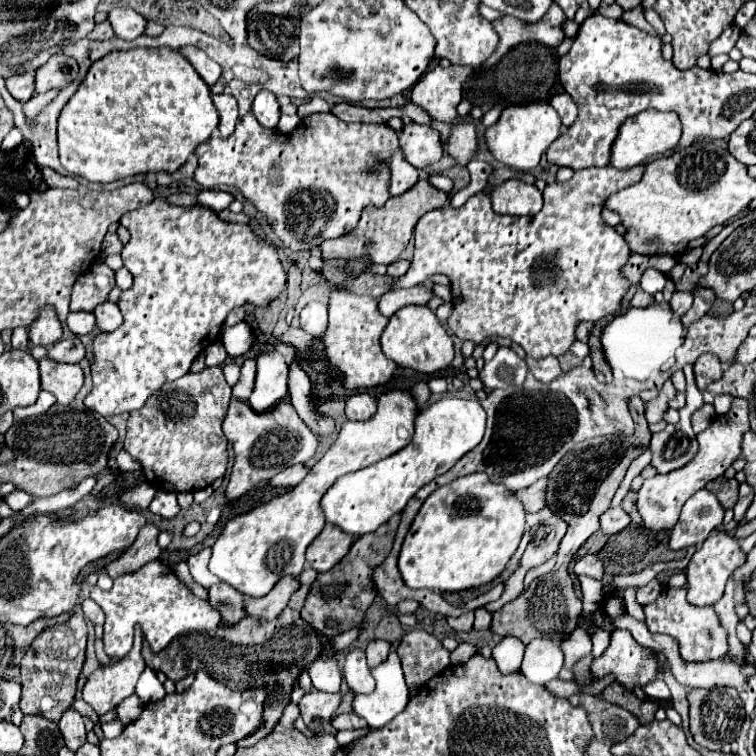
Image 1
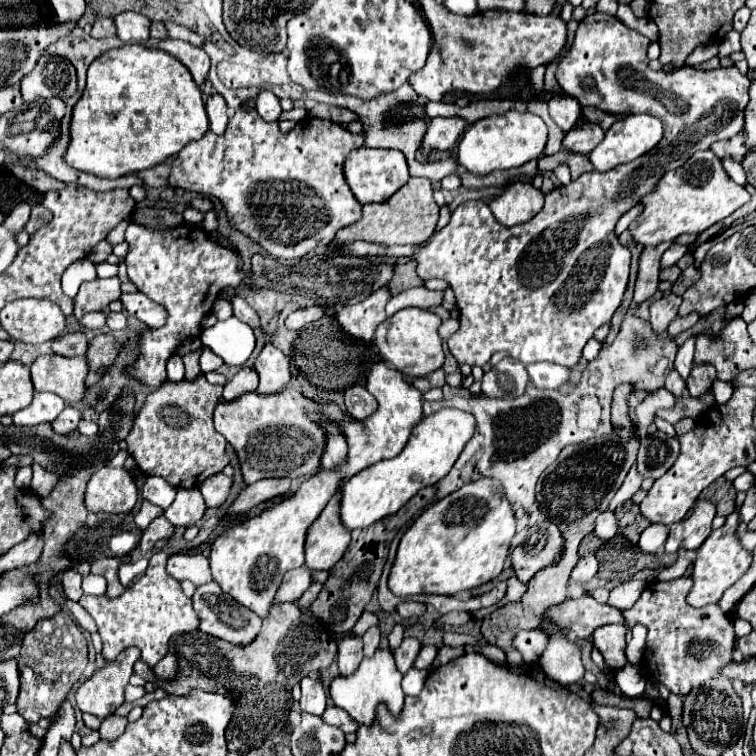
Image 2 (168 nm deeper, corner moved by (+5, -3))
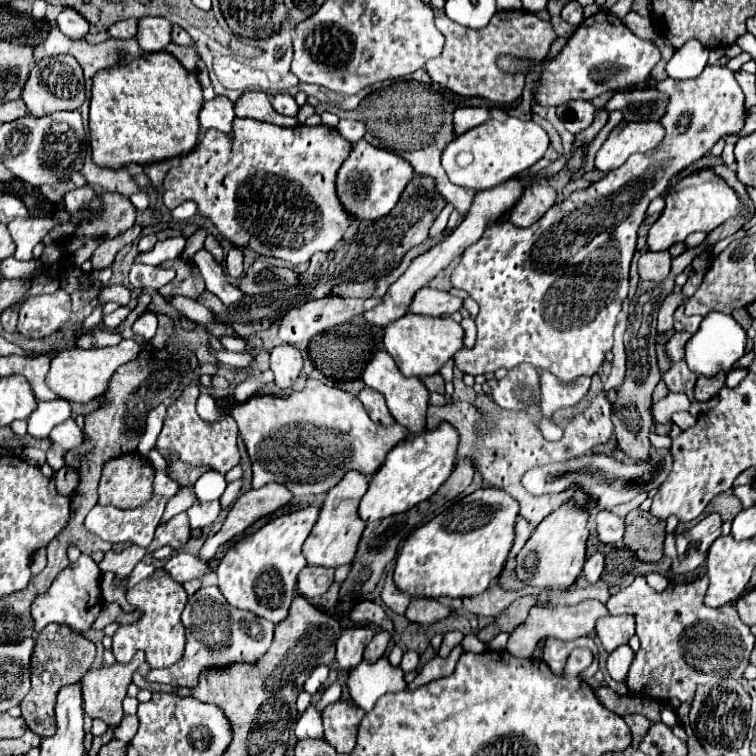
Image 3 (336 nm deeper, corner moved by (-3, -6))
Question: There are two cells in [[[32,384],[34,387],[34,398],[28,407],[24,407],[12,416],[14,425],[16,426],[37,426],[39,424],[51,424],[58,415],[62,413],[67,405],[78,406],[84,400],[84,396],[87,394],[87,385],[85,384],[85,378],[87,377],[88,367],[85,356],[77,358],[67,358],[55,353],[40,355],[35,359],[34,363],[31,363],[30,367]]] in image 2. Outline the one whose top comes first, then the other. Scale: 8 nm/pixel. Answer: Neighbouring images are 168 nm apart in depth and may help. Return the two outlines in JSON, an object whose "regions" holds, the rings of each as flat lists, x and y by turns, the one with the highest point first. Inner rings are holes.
{"regions":[[[40,355,31,363,30,372,35,392,54,393,67,405,78,406,87,394,85,378,88,367,85,356]],[[34,392,30,405,12,416,13,424,16,426,51,424,66,406,66,402,54,393]]]}

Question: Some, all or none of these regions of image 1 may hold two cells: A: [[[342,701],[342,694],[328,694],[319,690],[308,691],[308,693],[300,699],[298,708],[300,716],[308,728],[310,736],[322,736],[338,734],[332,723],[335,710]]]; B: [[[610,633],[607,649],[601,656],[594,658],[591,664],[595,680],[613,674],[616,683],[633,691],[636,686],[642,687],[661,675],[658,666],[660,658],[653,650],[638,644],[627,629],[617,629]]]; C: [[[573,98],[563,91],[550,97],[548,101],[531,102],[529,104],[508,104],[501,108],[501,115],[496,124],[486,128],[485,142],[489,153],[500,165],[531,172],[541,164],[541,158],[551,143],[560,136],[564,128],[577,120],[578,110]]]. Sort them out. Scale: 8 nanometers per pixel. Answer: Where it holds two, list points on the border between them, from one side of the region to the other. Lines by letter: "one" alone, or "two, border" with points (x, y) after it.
A: one
B: one
C: two, border (548, 101), (560, 119), (563, 128)

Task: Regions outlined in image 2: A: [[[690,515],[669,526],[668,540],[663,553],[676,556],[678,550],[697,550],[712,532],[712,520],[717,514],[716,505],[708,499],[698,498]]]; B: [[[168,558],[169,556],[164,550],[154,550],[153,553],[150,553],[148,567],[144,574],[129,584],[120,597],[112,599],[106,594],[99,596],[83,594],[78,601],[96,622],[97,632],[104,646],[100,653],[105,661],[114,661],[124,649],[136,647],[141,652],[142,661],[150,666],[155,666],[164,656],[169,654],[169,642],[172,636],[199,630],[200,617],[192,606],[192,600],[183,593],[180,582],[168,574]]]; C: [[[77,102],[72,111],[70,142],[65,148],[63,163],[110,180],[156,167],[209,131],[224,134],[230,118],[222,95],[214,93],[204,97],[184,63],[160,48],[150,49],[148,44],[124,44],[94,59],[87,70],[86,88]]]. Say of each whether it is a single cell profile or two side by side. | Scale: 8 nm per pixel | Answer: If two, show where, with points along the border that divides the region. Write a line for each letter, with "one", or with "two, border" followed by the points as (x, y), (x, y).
A: one
B: one
C: two, border (204, 97), (205, 112), (211, 130)

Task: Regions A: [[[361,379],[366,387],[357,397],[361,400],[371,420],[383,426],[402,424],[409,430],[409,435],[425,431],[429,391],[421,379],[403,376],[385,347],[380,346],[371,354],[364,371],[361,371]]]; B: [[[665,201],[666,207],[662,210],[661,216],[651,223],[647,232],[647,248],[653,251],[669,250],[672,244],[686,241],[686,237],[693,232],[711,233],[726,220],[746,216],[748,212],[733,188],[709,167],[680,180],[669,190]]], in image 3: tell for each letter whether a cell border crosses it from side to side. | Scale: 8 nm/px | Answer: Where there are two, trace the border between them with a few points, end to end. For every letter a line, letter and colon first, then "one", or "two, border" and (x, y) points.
A: two, border (366, 387), (369, 386), (383, 395), (385, 404), (395, 422)
B: one

